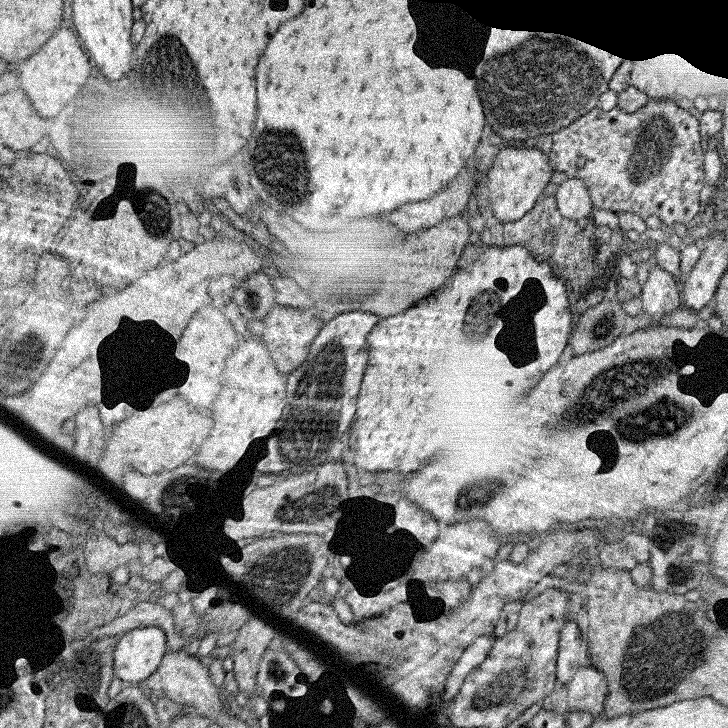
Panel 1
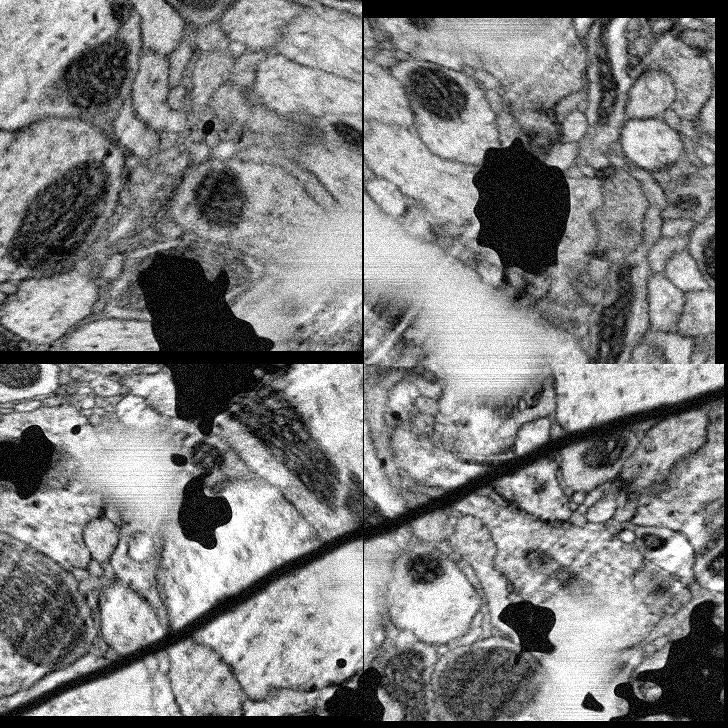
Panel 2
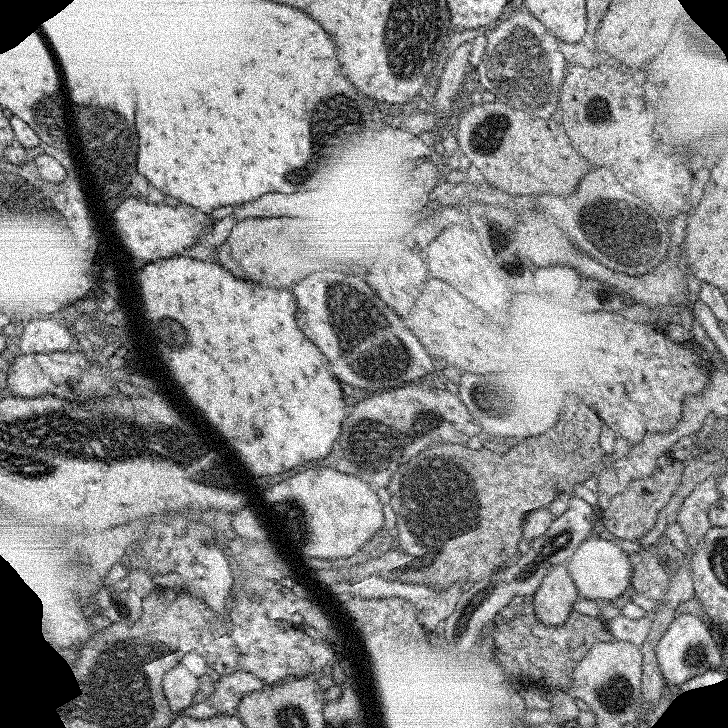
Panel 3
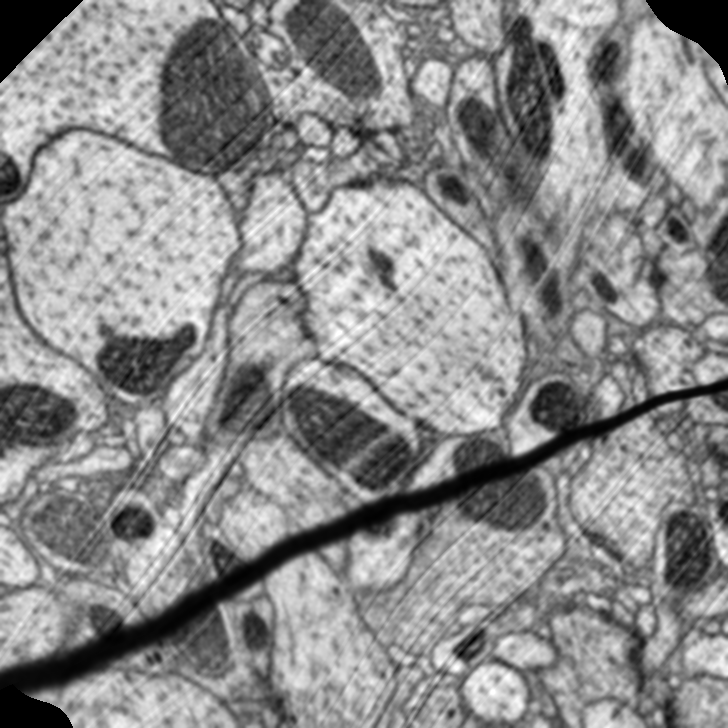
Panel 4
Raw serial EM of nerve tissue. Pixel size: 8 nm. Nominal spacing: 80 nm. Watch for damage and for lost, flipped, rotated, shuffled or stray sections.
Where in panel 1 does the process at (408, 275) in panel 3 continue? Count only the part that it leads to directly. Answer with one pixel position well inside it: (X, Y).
(289, 332)

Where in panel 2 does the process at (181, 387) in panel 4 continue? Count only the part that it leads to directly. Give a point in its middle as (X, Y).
(161, 30)

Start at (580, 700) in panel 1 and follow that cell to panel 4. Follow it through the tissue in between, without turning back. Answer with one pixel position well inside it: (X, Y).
(724, 328)

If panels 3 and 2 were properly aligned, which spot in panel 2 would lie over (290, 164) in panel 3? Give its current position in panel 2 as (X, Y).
(106, 18)

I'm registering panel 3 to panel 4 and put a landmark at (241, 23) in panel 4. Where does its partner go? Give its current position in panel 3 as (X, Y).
(27, 140)

